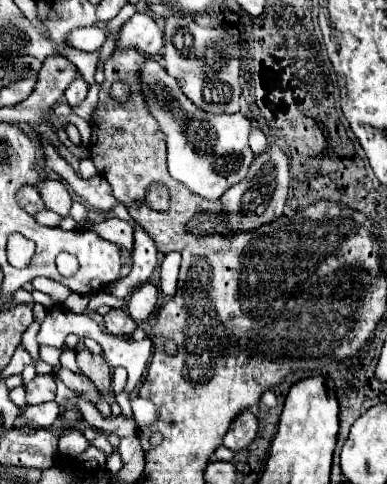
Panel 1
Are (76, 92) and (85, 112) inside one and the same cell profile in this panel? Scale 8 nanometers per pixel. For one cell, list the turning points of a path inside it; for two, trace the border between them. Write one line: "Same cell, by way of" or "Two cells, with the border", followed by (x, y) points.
Two cells, with the border (71, 107), (81, 104), (86, 99), (90, 86)

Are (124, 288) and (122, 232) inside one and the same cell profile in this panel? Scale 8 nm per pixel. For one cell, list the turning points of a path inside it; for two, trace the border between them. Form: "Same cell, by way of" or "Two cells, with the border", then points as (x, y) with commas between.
Two cells, with the border (120, 278), (124, 279), (132, 271), (132, 250), (134, 245), (133, 226)

